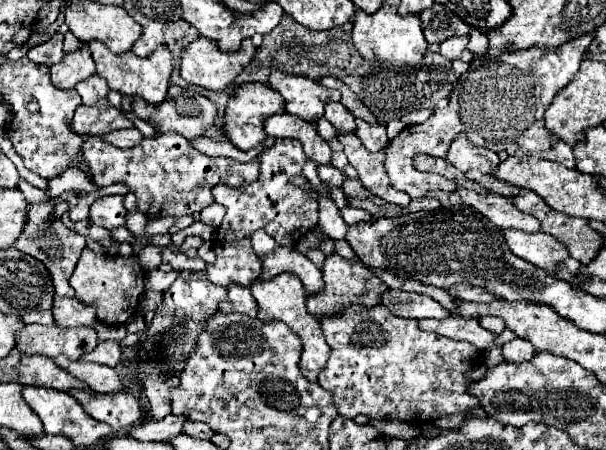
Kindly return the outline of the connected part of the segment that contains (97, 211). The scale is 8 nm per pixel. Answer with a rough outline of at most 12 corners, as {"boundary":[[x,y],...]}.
{"boundary":[[102,196],[90,206],[90,222],[126,226],[124,196]]}

